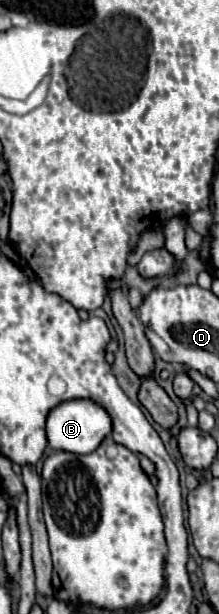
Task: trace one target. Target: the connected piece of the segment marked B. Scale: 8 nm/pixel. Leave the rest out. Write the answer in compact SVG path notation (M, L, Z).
M89 399L63 401L57 407L53 407L47 415L47 441L49 447L57 451L73 451L73 453L95 451L109 431L111 431L111 417L101 405Z

